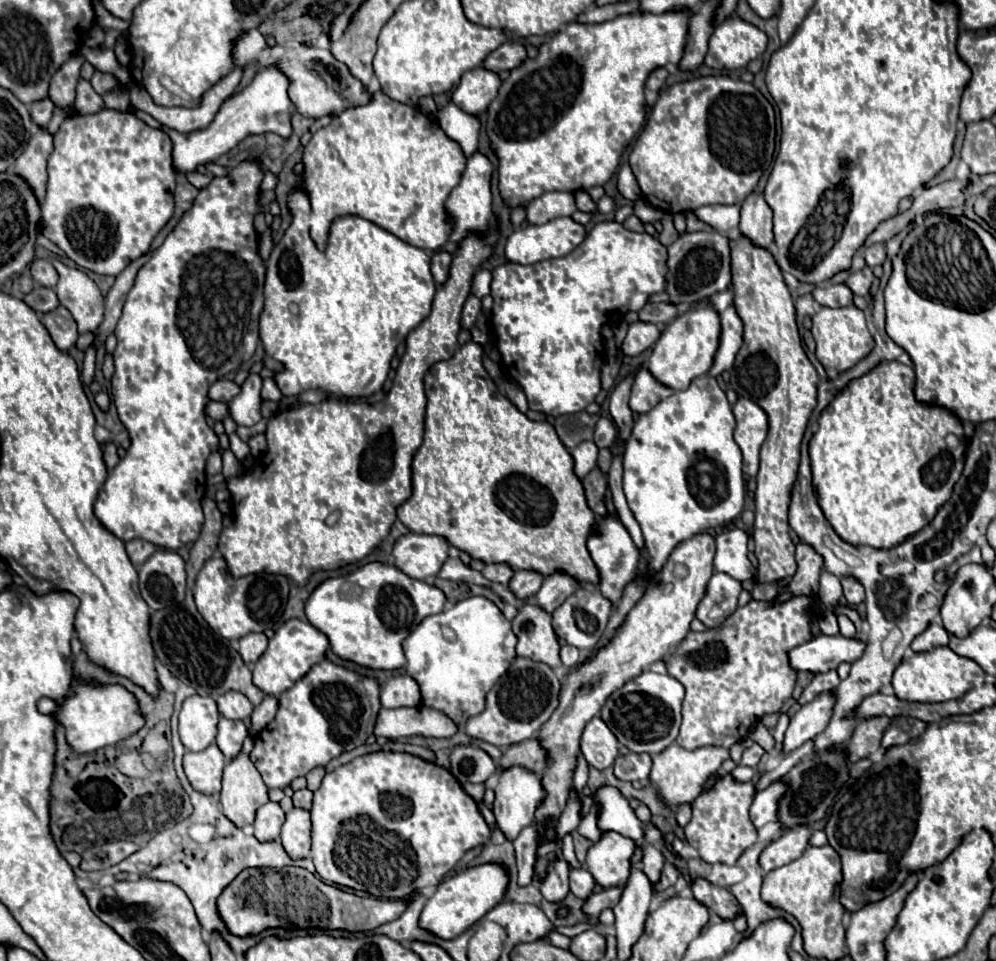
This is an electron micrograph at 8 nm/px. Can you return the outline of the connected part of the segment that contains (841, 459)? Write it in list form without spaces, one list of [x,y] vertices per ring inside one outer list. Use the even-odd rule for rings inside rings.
[[[880,362],[874,370],[870,370],[868,374],[864,374],[862,378],[856,378],[852,380],[844,392],[840,392],[820,414],[818,418],[818,430],[816,430],[816,444],[814,444],[814,438],[810,440],[810,464],[812,464],[812,476],[814,476],[814,468],[816,468],[816,482],[814,482],[814,488],[816,488],[816,496],[818,496],[818,504],[824,512],[824,516],[828,518],[830,526],[834,528],[834,532],[848,544],[852,546],[862,546],[862,544],[868,544],[872,548],[880,548],[880,550],[888,550],[888,548],[894,548],[898,544],[902,544],[908,536],[914,536],[918,530],[922,530],[926,524],[932,522],[932,518],[936,516],[938,508],[950,498],[952,494],[952,486],[958,482],[960,474],[962,474],[962,468],[964,468],[964,450],[966,446],[960,444],[956,446],[956,450],[948,448],[948,444],[944,442],[948,434],[958,434],[958,438],[964,438],[964,432],[962,432],[962,422],[948,410],[944,408],[938,408],[938,406],[928,406],[928,404],[922,404],[914,398],[914,370],[910,366],[904,366],[900,362]]]

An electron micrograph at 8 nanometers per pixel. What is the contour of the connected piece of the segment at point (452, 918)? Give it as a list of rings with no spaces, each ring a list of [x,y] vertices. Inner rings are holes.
[[[480,864],[474,868],[466,868],[458,876],[444,880],[436,888],[436,892],[426,900],[418,918],[418,926],[442,940],[452,940],[464,930],[468,930],[474,922],[478,922],[488,910],[502,902],[506,884],[508,874],[500,864]]]

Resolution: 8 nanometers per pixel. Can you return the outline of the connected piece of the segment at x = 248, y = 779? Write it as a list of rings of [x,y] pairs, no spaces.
[[[254,738],[244,740],[240,756],[226,764],[222,778],[222,812],[238,828],[252,824],[256,810],[268,802],[268,788],[260,772],[256,772],[256,766],[248,760],[252,744]]]

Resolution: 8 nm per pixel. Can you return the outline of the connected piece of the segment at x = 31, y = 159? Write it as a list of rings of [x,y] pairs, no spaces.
[[[40,128],[32,136],[32,140],[28,142],[28,148],[12,168],[12,174],[20,176],[38,200],[46,196],[46,182],[48,182],[46,160],[50,154],[52,154],[52,136],[44,128]]]

